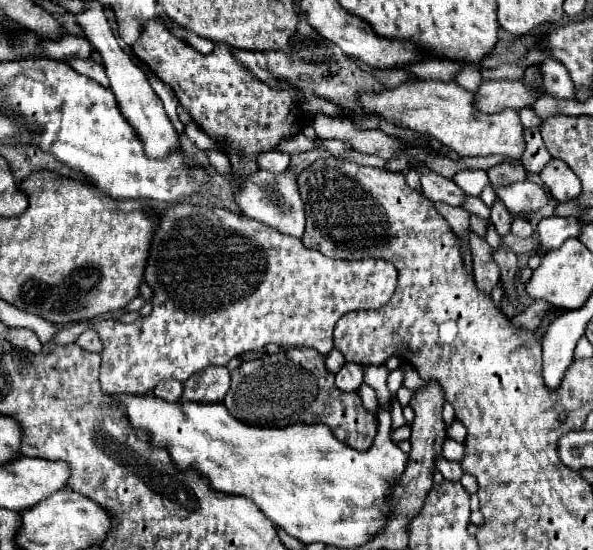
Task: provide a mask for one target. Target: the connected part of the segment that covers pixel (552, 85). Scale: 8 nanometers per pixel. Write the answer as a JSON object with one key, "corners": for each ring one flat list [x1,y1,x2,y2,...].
{"corners":[[545,59,541,63,541,73,543,73,543,91,569,99,573,97,573,81,569,77,569,71,555,59]]}

